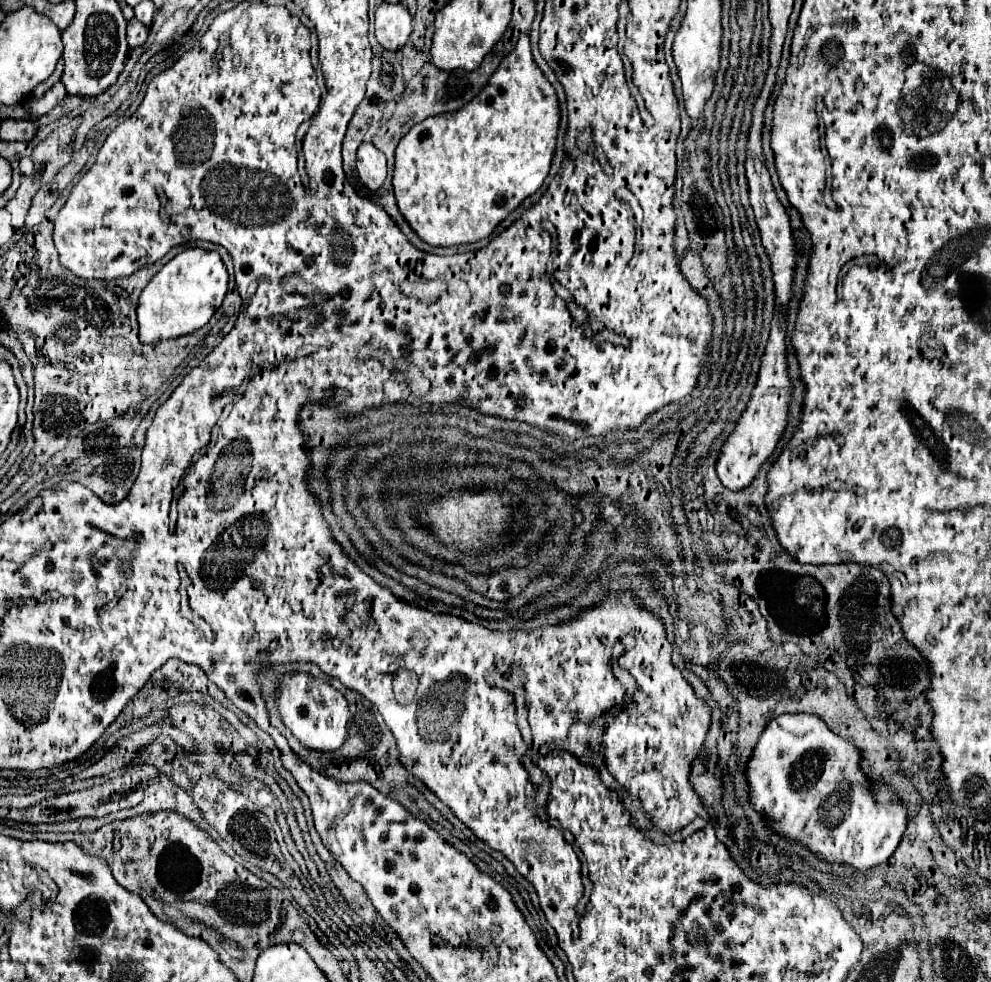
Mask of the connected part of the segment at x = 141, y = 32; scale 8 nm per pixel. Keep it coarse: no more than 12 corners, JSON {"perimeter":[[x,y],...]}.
{"perimeter":[[136,17],[128,21],[128,45],[138,47],[148,37],[148,27]]}

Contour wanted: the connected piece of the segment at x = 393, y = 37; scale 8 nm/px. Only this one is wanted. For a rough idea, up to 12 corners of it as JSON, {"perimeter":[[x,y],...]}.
{"perimeter":[[404,3],[376,9],[376,39],[390,51],[412,33]]}

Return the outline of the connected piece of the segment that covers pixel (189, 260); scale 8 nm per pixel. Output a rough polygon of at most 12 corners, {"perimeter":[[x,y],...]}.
{"perimeter":[[190,247],[142,289],[138,337],[204,327],[228,291],[216,251]]}

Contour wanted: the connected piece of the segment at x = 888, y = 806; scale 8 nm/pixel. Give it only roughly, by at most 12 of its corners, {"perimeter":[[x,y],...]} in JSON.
{"perimeter":[[816,715],[770,719],[744,767],[774,833],[874,869],[906,805]]}

